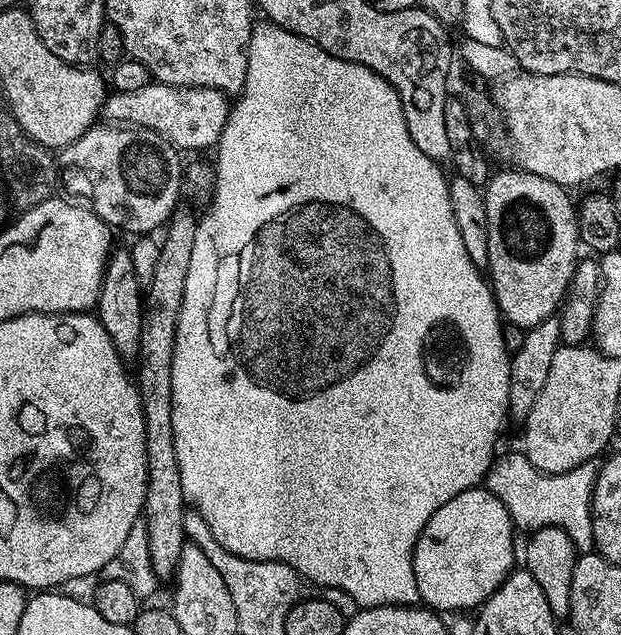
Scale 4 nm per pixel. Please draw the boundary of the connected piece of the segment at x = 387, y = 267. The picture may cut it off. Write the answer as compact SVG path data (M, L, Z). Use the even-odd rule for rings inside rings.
M254 23L247 54L245 85L236 97L235 103L230 107L229 120L225 124L221 139L215 145L216 152L217 164L215 163L215 175L211 189L213 201L210 202L205 216L203 212L197 226L195 246L191 250L191 266L187 269L187 284L183 290L183 302L175 330L175 348L171 362L171 426L175 438L175 458L179 458L179 482L183 486L185 499L205 517L214 536L221 541L227 551L248 560L283 562L296 570L310 585L317 584L316 586L321 588L338 588L351 594L351 598L355 598L355 602L362 609L413 606L421 600L419 586L415 582L413 573L413 551L423 526L427 526L431 522L431 514L435 514L435 510L439 510L439 506L443 506L443 502L451 502L451 498L455 498L455 494L463 494L463 490L476 488L482 481L484 487L488 488L491 494L495 494L495 498L499 498L499 502L503 502L503 506L507 506L507 514L513 520L514 529L521 531L522 528L522 533L528 534L537 532L541 528L561 528L567 534L567 538L571 538L578 553L594 551L591 505L593 487L597 481L598 465L596 463L580 464L575 470L567 470L563 474L551 474L550 472L539 472L535 466L531 466L524 451L517 450L517 452L509 452L506 456L499 457L493 464L493 451L497 448L497 435L501 432L501 423L506 423L509 410L511 353L505 344L503 317L497 307L497 299L493 297L492 287L487 283L482 269L476 268L471 262L471 258L467 258L467 249L463 247L463 238L459 238L459 226L455 226L455 218L449 209L449 180L441 173L442 165L438 161L427 158L427 154L423 154L423 150L419 150L419 146L415 146L415 142L411 142L411 134L407 134L407 122L403 118L401 99L396 96L393 87L383 79L380 72L372 72L367 66L356 64L350 60L335 58L318 44L313 44L299 34L291 34L279 27L278 24ZM441 320L453 320L453 328L457 328L457 340L453 340L453 348L457 348L457 352L449 352L449 364L445 364L445 372L449 372L449 376L445 376L445 380L453 380L453 392L437 392L437 388L425 388L425 376L421 376L421 364L425 364L425 360L421 360L421 356L425 356L425 352L429 352L429 356L433 356L433 348L437 348L437 336L429 336L429 332L433 332L433 328L437 328L437 324L441 324Z

